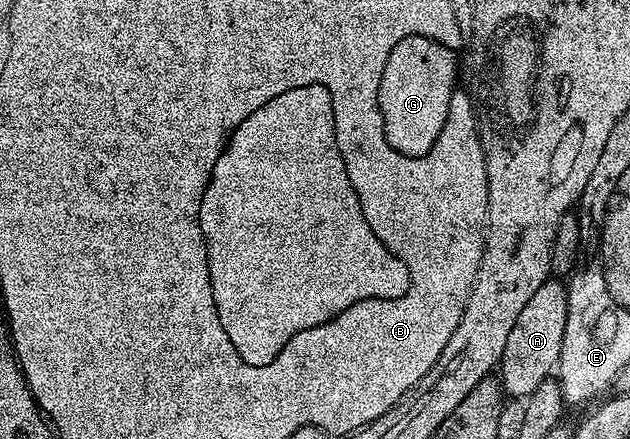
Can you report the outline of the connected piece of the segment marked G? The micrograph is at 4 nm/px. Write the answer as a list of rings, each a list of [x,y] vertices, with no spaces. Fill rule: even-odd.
[[[410,35],[402,38],[388,54],[384,71],[380,78],[380,102],[386,118],[388,138],[396,148],[408,154],[420,155],[424,150],[431,150],[436,136],[443,129],[451,108],[451,98],[456,95],[456,84],[459,73],[454,66],[459,57],[451,48],[442,43],[432,42],[420,35]],[[436,50],[444,52],[442,60],[436,66]]]

